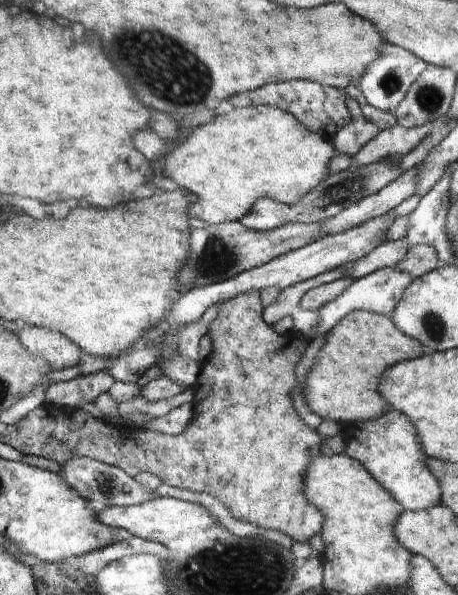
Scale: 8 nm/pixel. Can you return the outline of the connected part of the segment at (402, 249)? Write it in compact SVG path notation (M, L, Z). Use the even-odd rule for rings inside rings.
M405 240L381 243L366 256L359 258L353 267L347 269L345 276L359 279L381 268L395 268L407 257L410 247Z

